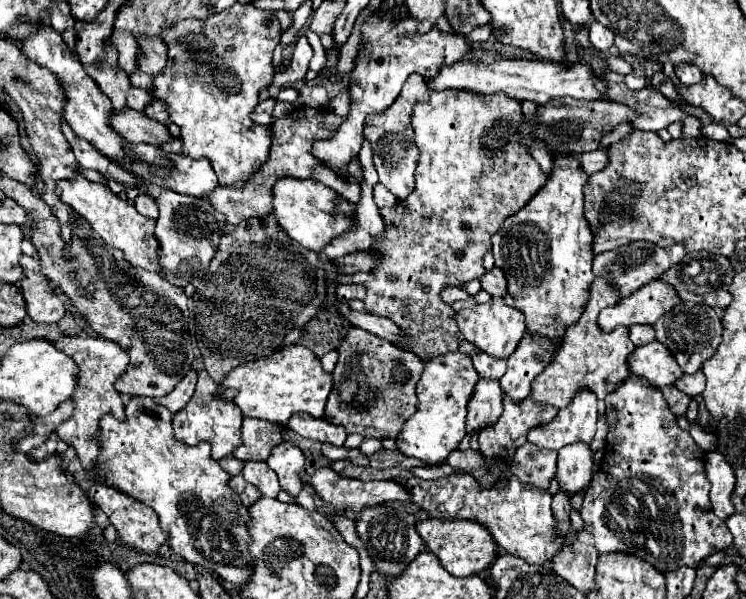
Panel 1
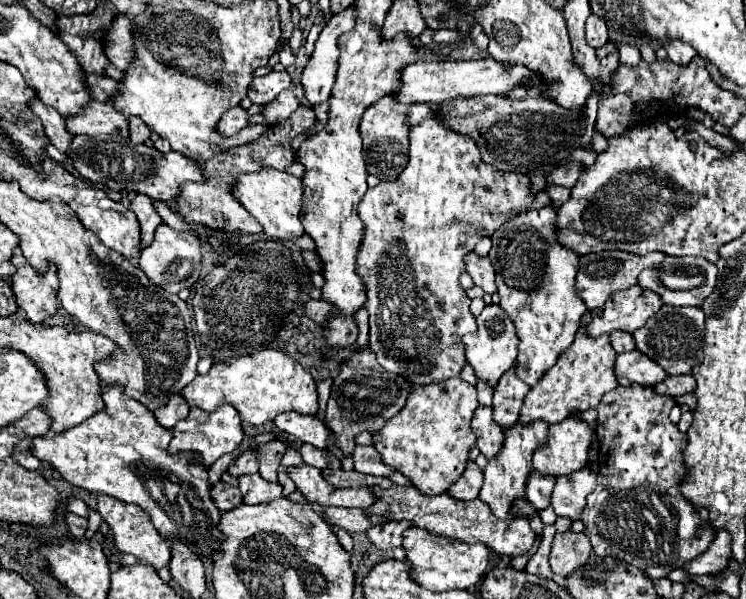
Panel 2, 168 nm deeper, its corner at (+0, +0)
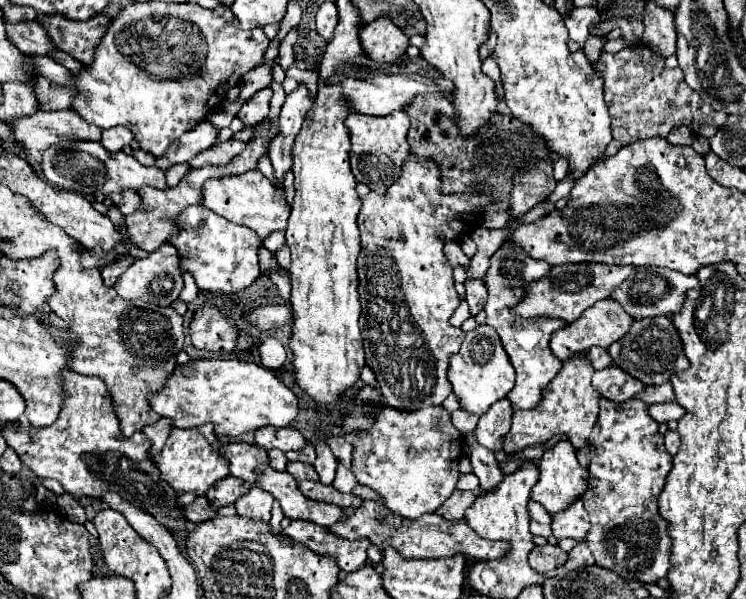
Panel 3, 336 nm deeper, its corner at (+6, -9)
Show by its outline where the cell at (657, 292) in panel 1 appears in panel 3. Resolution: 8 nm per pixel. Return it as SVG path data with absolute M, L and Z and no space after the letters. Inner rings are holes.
M603 299L599 303L595 303L591 309L587 309L579 319L575 319L573 323L567 323L563 329L555 331L551 335L551 353L555 353L555 357L559 357L559 361L567 361L577 353L585 353L591 347L609 347L613 341L617 341L619 337L623 337L629 327L631 327L633 319L631 315L625 313L625 309L613 301L613 299Z

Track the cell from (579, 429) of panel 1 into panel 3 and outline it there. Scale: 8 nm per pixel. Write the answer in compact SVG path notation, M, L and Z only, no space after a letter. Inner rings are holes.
M559 441L551 449L547 449L539 461L539 481L531 491L531 499L541 503L549 515L561 513L573 505L587 489L587 471L579 465L575 457L575 449L569 445L569 441Z

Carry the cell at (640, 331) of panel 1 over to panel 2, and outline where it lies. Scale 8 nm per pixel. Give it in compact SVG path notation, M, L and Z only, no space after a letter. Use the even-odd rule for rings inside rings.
M613 332L611 334L611 346L615 348L615 352L629 352L629 350L635 350L635 344L633 344L633 334L631 332Z

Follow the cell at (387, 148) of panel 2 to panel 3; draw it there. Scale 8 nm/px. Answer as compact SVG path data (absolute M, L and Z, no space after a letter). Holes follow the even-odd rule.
M349 113L345 119L345 127L351 137L351 171L359 183L375 187L389 187L399 179L403 161L409 157L407 145L407 129L409 119L407 113L389 113L385 117L369 117L361 113Z

